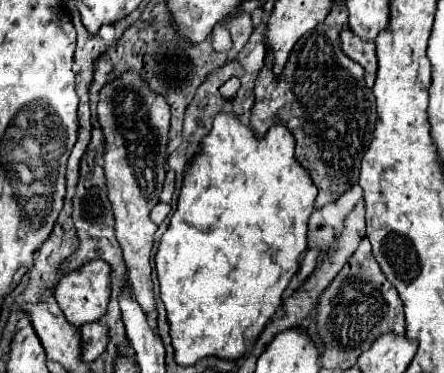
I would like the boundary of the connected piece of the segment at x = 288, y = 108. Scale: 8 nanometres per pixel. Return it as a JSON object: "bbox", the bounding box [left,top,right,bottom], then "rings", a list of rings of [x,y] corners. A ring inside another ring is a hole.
{"bbox":[252,28,372,208],"rings":[[[314,28],[308,34],[304,34],[286,66],[282,76],[276,80],[274,72],[272,72],[272,64],[274,64],[274,54],[272,50],[266,52],[266,60],[262,70],[258,72],[256,78],[256,86],[254,86],[254,106],[252,106],[252,128],[262,136],[274,116],[278,114],[286,126],[292,130],[294,138],[296,138],[296,152],[298,152],[298,162],[302,162],[308,170],[310,176],[318,188],[318,196],[316,196],[316,208],[324,206],[326,202],[336,200],[346,188],[350,188],[352,184],[358,182],[358,170],[360,170],[360,160],[364,156],[364,152],[368,150],[368,144],[356,144],[356,134],[360,136],[360,132],[372,134],[372,90],[364,86],[364,82],[356,80],[356,62],[350,60],[342,48],[340,48],[340,30],[342,28]]]}

